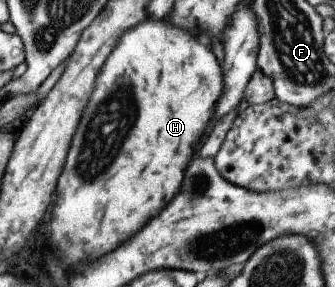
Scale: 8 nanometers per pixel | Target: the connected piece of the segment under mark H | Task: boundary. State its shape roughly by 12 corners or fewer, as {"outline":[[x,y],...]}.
{"outline":[[146,19],[100,69],[44,233],[82,263],[180,187],[224,89]]}

